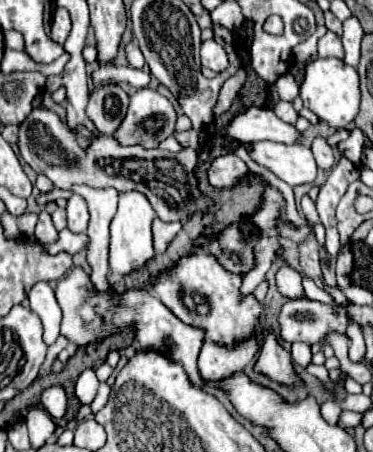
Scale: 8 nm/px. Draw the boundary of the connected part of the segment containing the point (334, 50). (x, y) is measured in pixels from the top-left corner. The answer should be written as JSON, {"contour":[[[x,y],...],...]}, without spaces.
{"contour":[[[328,31],[324,37],[320,37],[318,39],[318,55],[320,57],[338,57],[338,59],[342,59],[344,51],[342,51],[340,37],[332,31]]]}

